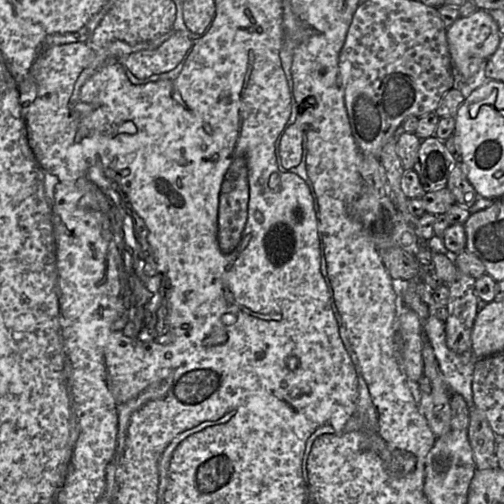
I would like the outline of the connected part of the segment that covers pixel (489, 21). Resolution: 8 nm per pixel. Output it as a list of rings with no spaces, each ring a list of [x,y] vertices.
[[[477,9],[467,17],[459,18],[447,28],[448,49],[455,70],[455,85],[460,80],[470,80],[480,69],[484,69],[488,59],[495,53],[501,34],[493,17],[483,9]]]

